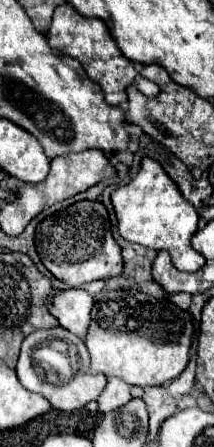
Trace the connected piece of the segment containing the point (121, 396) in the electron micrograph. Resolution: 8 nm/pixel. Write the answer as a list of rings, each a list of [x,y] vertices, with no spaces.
[[[111,377],[107,381],[107,387],[103,389],[103,393],[99,395],[99,411],[101,413],[109,413],[109,411],[115,411],[117,407],[123,407],[125,403],[129,403],[133,397],[131,397],[131,385],[117,379],[117,377]]]

